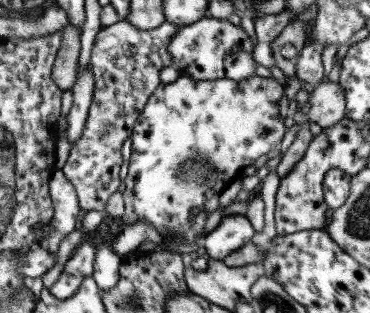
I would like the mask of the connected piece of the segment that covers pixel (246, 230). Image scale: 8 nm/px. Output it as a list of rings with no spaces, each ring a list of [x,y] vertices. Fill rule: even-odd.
[[[246,215],[224,216],[219,224],[204,239],[202,252],[206,257],[218,260],[227,258],[253,238],[255,230]]]

